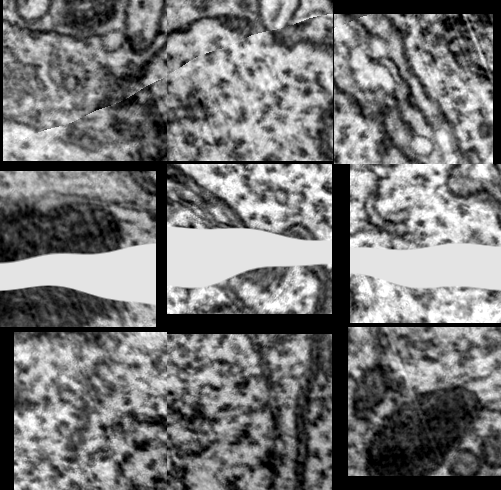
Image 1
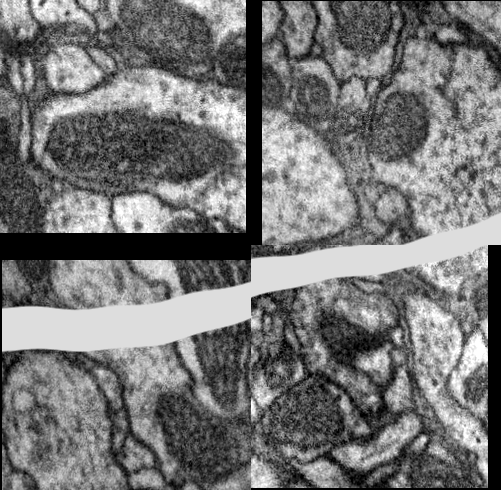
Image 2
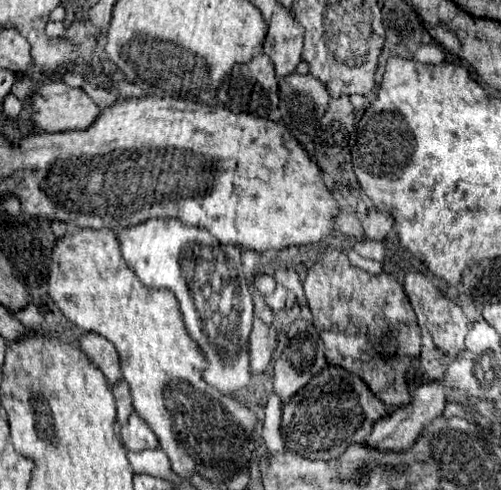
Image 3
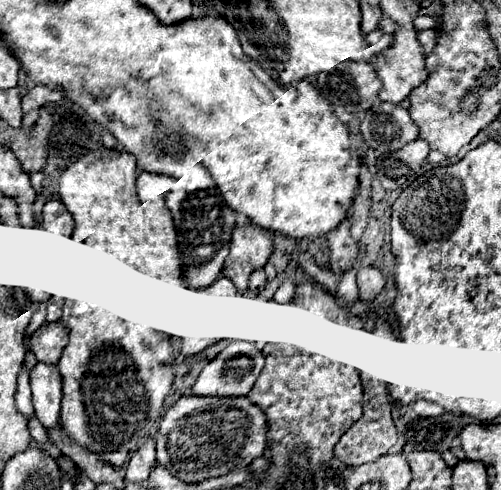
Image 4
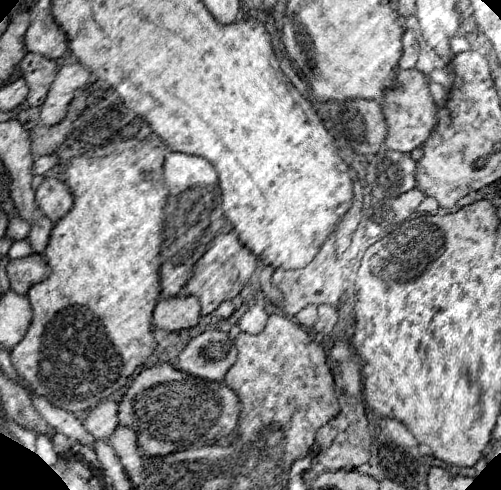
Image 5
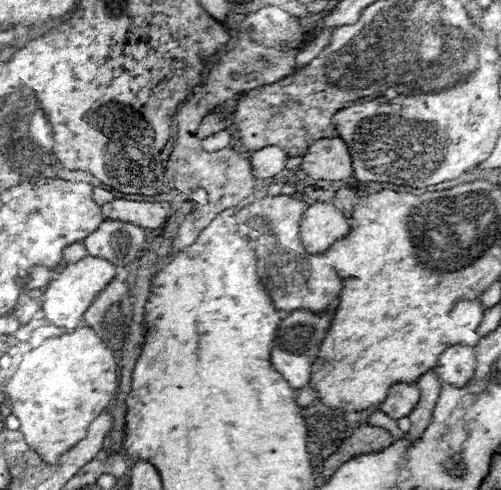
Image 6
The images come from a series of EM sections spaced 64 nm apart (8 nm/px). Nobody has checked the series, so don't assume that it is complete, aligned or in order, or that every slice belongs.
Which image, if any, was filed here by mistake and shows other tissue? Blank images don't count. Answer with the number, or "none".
1

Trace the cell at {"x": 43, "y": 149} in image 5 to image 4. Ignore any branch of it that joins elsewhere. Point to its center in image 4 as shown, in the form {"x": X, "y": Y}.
{"x": 30, "y": 147}

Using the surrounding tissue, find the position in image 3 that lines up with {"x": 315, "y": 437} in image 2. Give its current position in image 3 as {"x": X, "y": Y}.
{"x": 340, "y": 433}

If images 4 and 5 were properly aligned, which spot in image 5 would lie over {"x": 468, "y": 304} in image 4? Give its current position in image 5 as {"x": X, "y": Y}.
{"x": 423, "y": 359}

